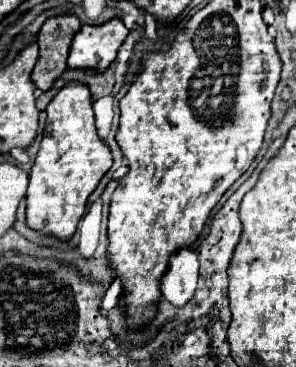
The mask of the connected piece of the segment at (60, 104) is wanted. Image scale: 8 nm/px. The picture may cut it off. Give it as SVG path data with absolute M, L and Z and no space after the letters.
M69 82L47 106L43 140L29 174L27 188L27 224L43 234L69 240L77 222L85 214L89 194L97 188L103 174L111 168L109 146L97 136L93 98L87 84Z

